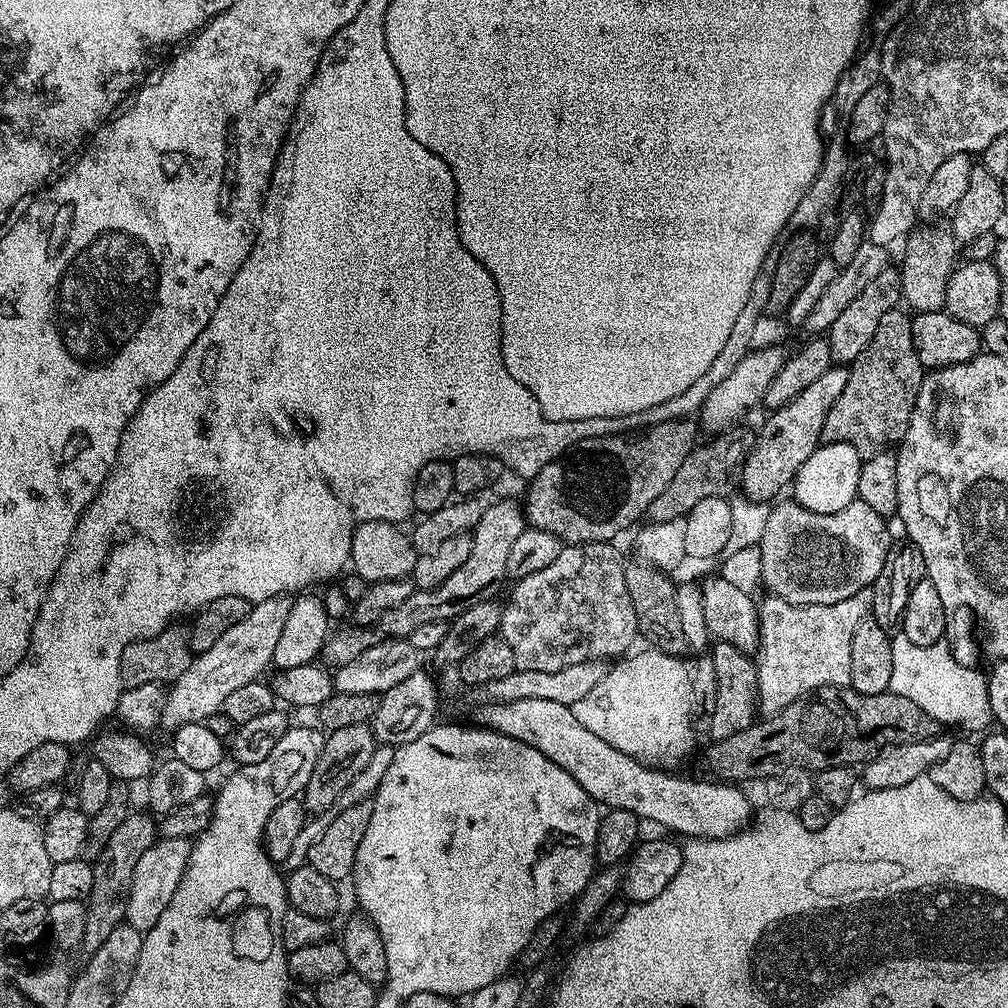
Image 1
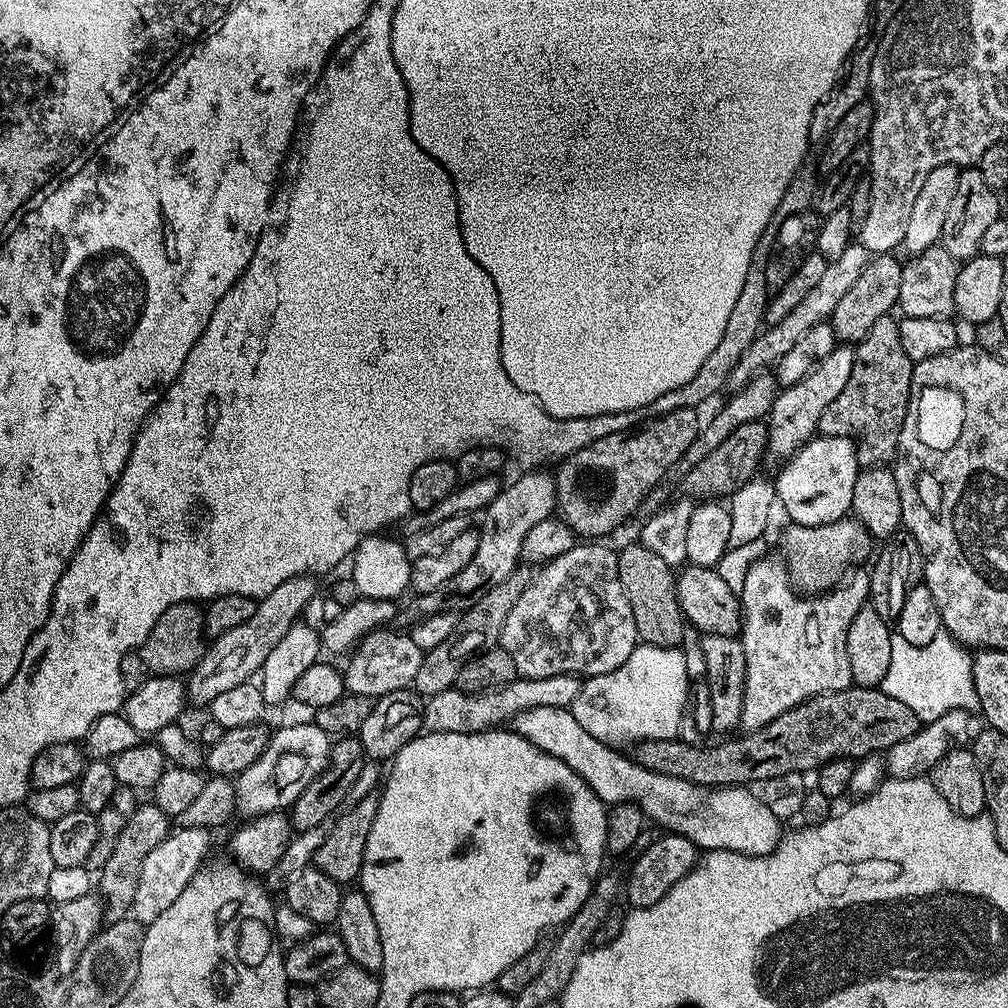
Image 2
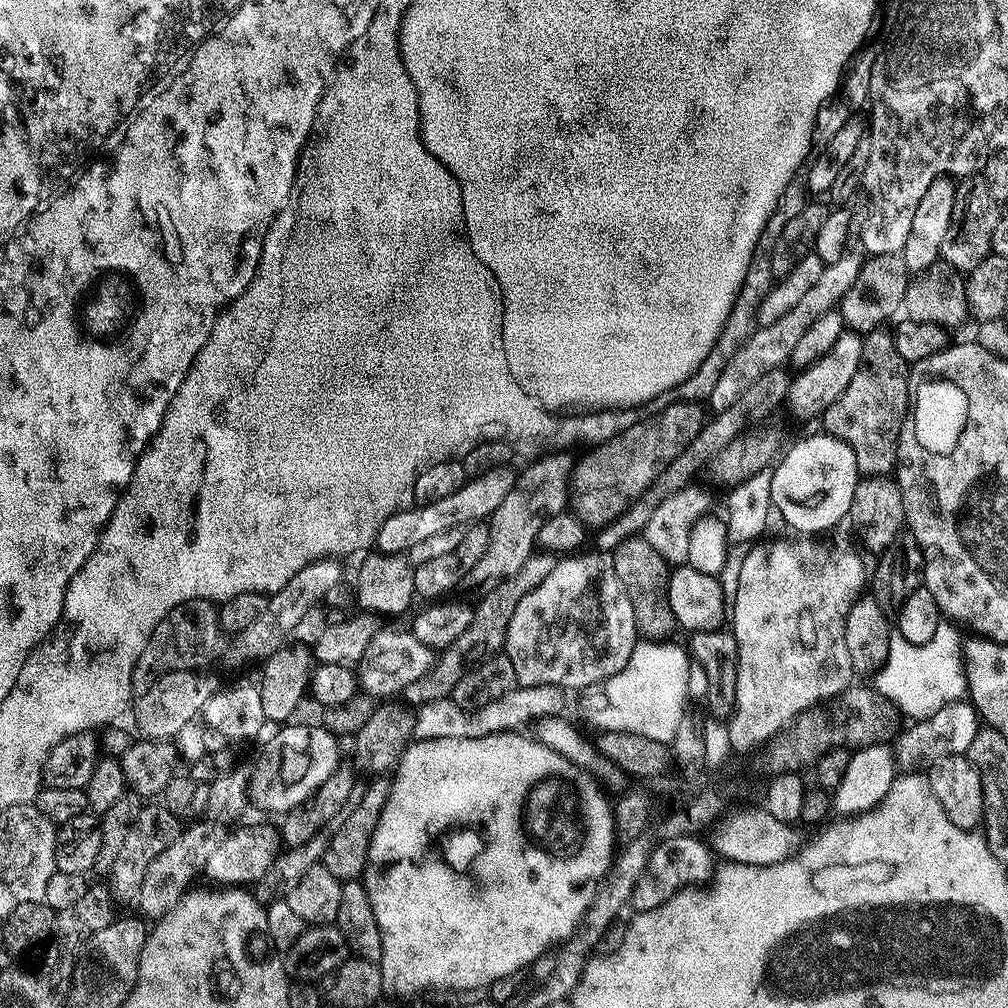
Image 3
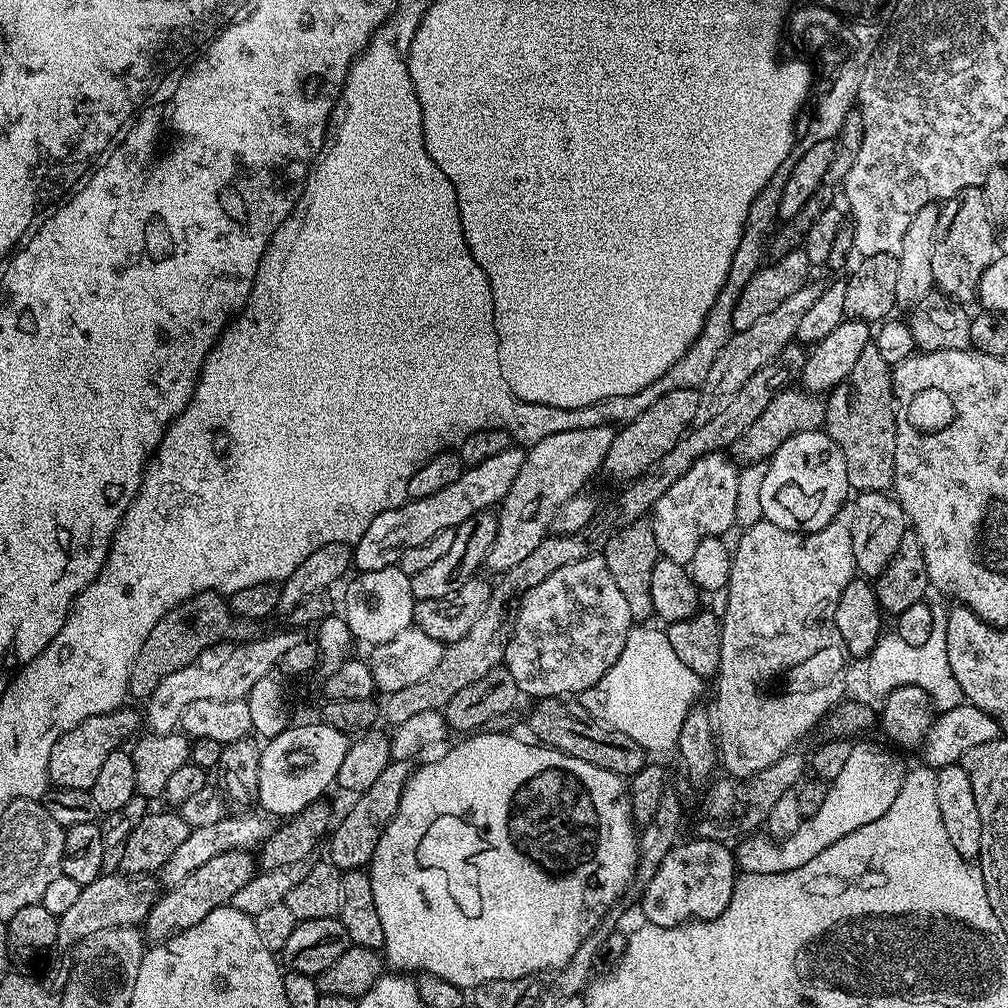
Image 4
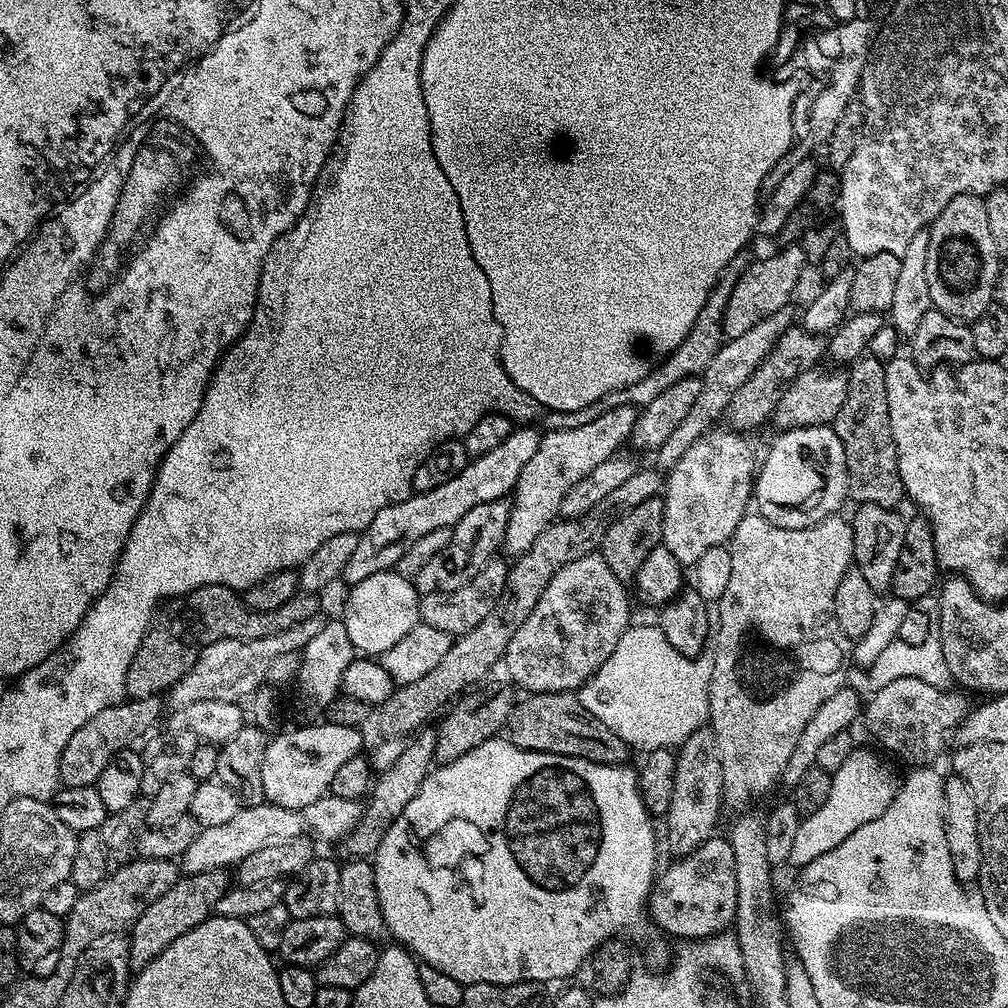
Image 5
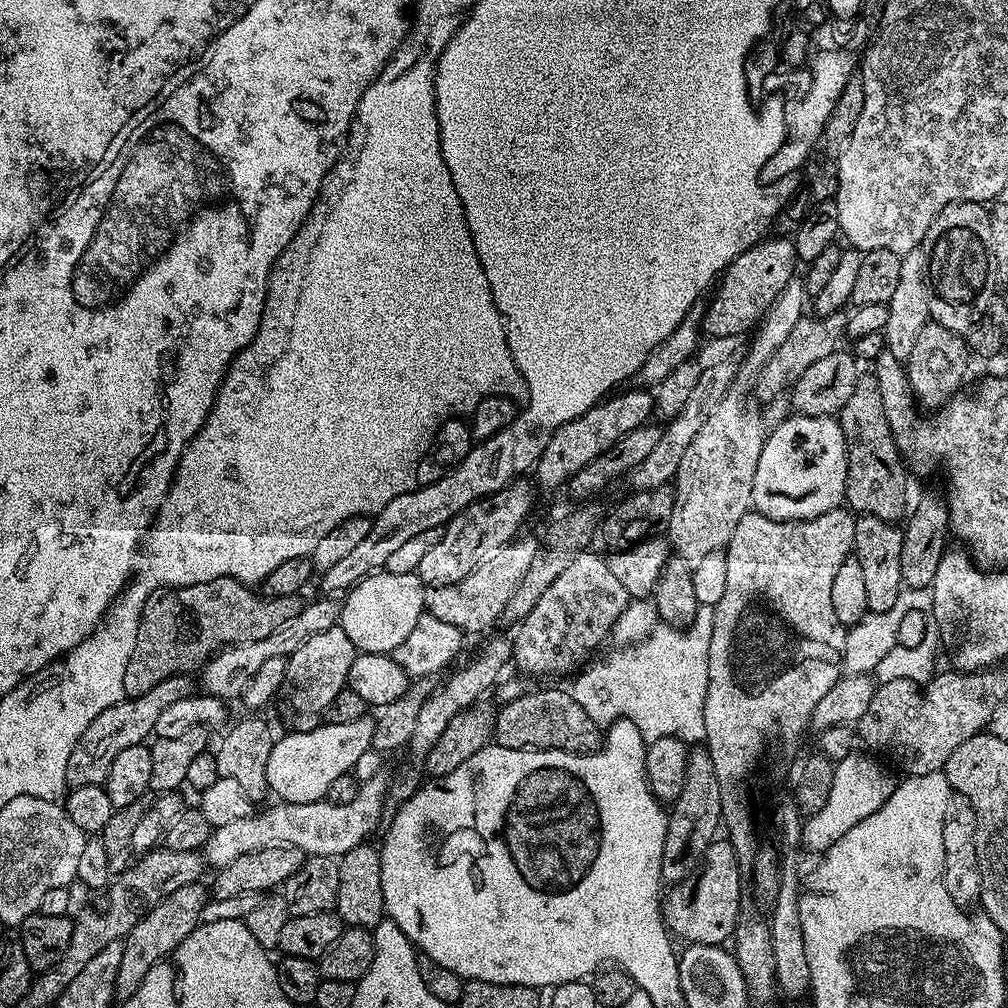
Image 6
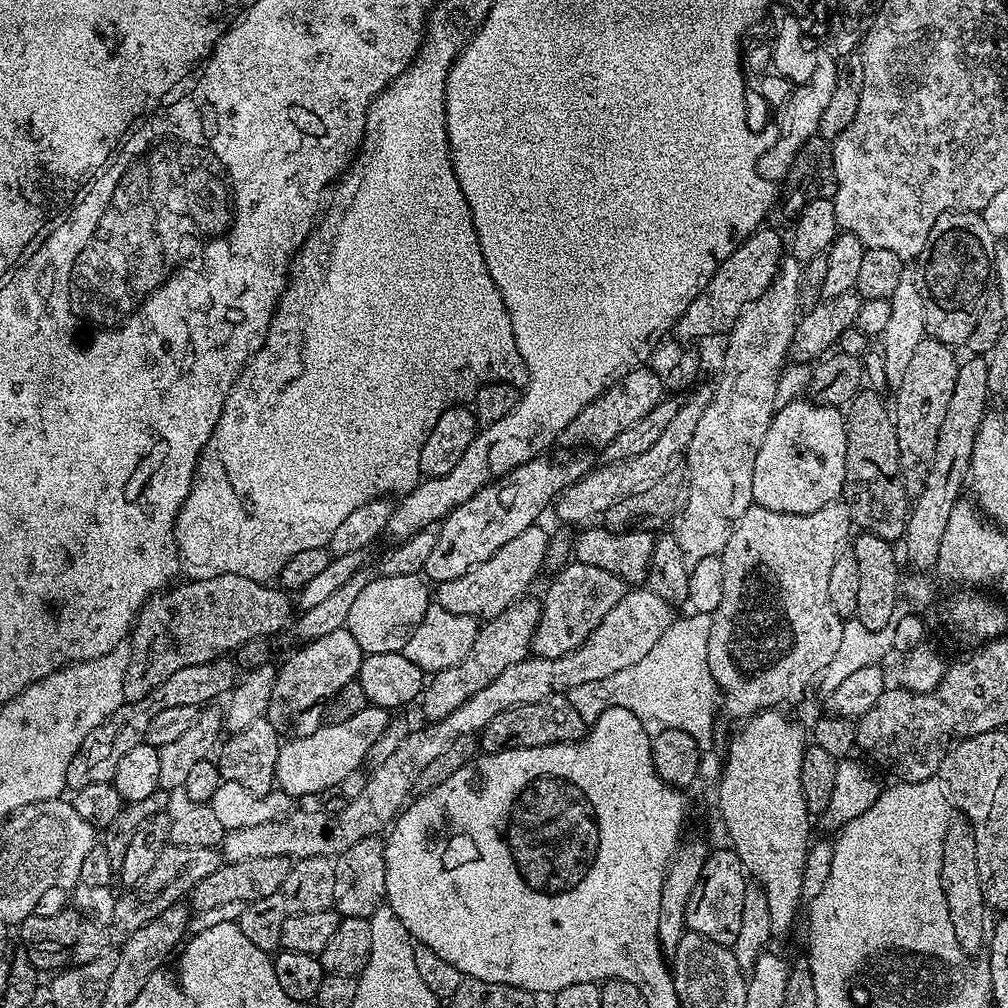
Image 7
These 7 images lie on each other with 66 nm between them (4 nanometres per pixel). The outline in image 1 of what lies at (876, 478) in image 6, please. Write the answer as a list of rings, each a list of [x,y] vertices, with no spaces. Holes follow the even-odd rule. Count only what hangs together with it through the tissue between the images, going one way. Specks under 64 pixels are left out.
[[[894,307],[882,314],[882,322],[878,322],[878,330],[874,330],[870,346],[866,346],[866,350],[862,350],[862,354],[858,354],[858,358],[848,368],[846,386],[842,394],[838,394],[838,402],[830,406],[830,414],[826,414],[826,426],[822,426],[820,438],[825,445],[856,446],[859,440],[864,444],[873,440],[876,446],[896,446],[903,440],[926,370],[918,362],[918,354],[914,350],[912,316],[907,311],[900,311],[899,307]]]

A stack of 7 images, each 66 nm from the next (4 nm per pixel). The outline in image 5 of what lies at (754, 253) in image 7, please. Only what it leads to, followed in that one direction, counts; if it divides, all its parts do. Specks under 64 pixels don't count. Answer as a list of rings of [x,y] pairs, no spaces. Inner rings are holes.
[[[799,243],[783,245],[779,250],[781,252],[776,252],[765,260],[753,259],[739,278],[737,286],[730,290],[730,302],[726,302],[724,311],[724,335],[727,339],[733,340],[738,338],[738,334],[746,334],[746,330],[752,329],[757,322],[762,322],[762,318],[789,307],[788,299],[800,284],[800,275],[806,269],[806,261]]]

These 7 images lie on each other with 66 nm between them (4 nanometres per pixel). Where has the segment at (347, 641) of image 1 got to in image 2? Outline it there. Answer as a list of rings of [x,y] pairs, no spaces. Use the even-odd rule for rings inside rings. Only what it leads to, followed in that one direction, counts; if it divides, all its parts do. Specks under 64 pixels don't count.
[[[528,470],[525,472],[528,473],[518,477],[509,488],[508,485],[501,487],[500,493],[494,498],[494,502],[484,509],[482,513],[484,525],[479,525],[478,528],[480,533],[478,554],[474,554],[474,558],[470,558],[466,570],[458,570],[458,574],[454,574],[454,578],[450,578],[450,582],[446,582],[446,586],[438,586],[438,590],[430,590],[430,594],[417,595],[416,601],[405,612],[403,609],[402,616],[404,614],[408,622],[415,622],[421,616],[429,616],[439,612],[467,610],[478,602],[478,598],[482,598],[482,594],[486,594],[486,590],[494,590],[494,586],[498,586],[498,582],[506,582],[506,578],[510,578],[510,574],[516,571],[521,563],[522,542],[525,541],[526,536],[530,534],[530,530],[536,523],[549,519],[557,509],[555,475],[548,470]]]

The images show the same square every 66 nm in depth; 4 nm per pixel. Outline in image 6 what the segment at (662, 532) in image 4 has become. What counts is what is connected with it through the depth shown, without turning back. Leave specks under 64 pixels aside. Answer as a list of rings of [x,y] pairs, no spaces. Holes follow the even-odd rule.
[[[794,278],[786,290],[776,296],[775,302],[751,333],[752,341],[748,344],[744,361],[739,361],[736,381],[722,402],[718,402],[714,414],[706,418],[702,430],[698,430],[694,442],[690,442],[686,449],[682,466],[678,466],[674,481],[674,514],[670,514],[666,535],[671,551],[681,556],[687,564],[697,564],[702,562],[705,554],[727,548],[734,534],[734,526],[738,526],[738,522],[742,522],[744,515],[752,508],[754,474],[758,470],[758,458],[766,439],[766,427],[760,417],[761,405],[753,396],[754,378],[801,318],[805,311],[804,296],[806,284],[800,278]]]

